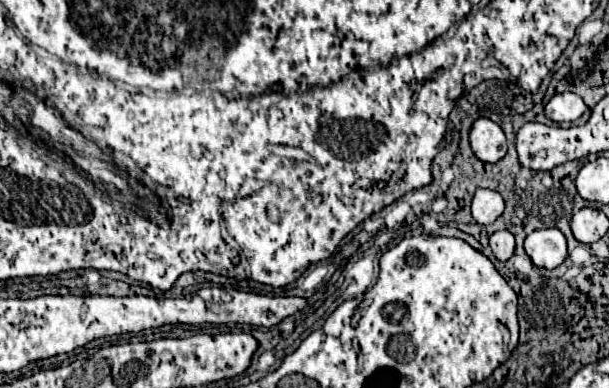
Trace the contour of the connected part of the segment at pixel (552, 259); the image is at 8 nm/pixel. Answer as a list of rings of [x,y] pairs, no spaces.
[[[537,229],[527,235],[525,251],[537,267],[555,269],[567,257],[567,241],[559,229]]]

